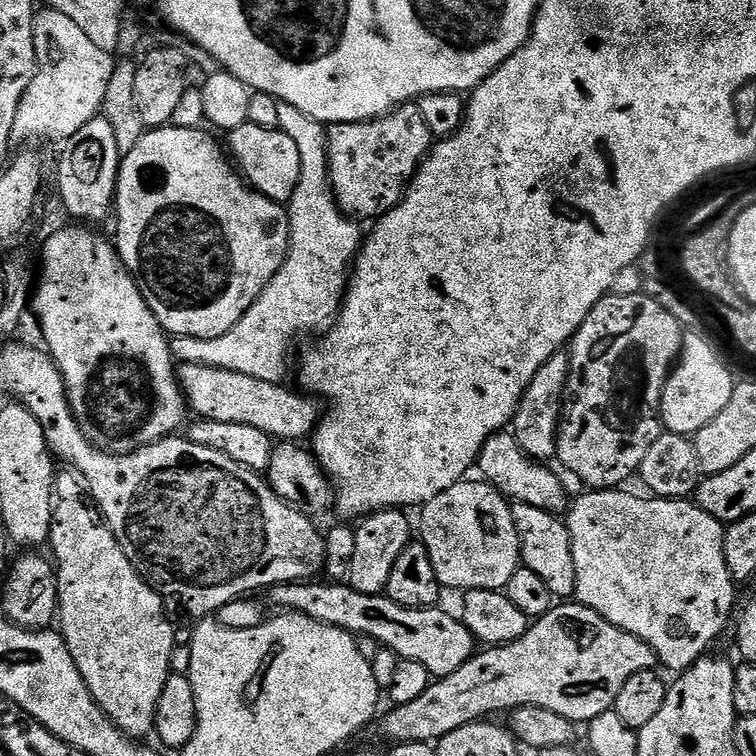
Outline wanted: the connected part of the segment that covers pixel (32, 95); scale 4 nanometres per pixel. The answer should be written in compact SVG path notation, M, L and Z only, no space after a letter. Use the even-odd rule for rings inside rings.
M53 8L37 11L34 26L36 73L26 86L18 114L14 114L12 139L18 145L27 140L63 142L78 134L86 122L101 115L108 87L112 84L113 53L101 50L66 14Z

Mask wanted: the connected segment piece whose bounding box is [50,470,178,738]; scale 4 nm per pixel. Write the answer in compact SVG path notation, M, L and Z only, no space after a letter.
M57 471L54 496L50 549L56 555L58 631L70 650L70 658L74 658L74 666L78 666L78 674L82 674L82 682L86 682L94 702L98 702L114 726L133 738L151 737L156 726L158 698L162 698L162 686L166 686L172 672L172 652L178 643L164 613L166 601L126 558L103 516L90 503L87 487L75 471Z

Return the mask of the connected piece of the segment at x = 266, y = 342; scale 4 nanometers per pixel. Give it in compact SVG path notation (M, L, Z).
M281 104L278 106L278 122L280 123L280 131L290 134L290 138L294 138L294 142L298 142L298 154L302 158L302 170L298 178L298 186L294 190L294 194L288 200L286 205L288 209L288 225L290 226L290 238L288 239L288 253L282 262L282 266L278 270L278 274L274 274L274 278L270 278L270 282L266 286L266 290L262 290L262 294L250 306L250 310L246 310L246 314L242 314L242 318L230 330L226 330L226 334L222 334L218 338L190 338L189 336L177 336L171 341L172 355L176 357L180 364L205 364L206 366L214 366L222 370L234 370L238 374L250 374L254 378L262 378L266 382L274 382L275 384L284 384L286 378L284 375L288 372L288 351L292 348L292 343L296 340L299 332L316 332L312 334L324 334L336 323L337 316L340 315L340 306L344 303L344 296L348 290L350 281L349 273L352 271L354 261L360 253L360 245L362 243L361 225L357 223L353 217L345 216L344 211L336 204L336 199L332 193L332 183L328 177L328 134L325 125L311 120L306 114L302 114L302 110L298 110L298 106L290 106L289 104Z

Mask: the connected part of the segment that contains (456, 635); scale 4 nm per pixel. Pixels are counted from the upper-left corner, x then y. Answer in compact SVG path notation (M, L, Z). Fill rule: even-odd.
M297 582L294 584L275 584L267 589L266 596L272 604L277 604L277 609L306 614L318 622L326 622L330 626L338 626L342 630L352 633L353 636L369 636L380 644L381 648L394 650L402 660L410 662L422 662L426 670L433 678L439 678L446 674L454 674L458 666L462 666L477 651L478 641L472 631L466 627L463 619L451 616L443 612L443 607L434 608L407 608L398 606L387 594L371 596L362 594L358 590L348 587L344 582L323 582L324 584L312 584L316 582Z

